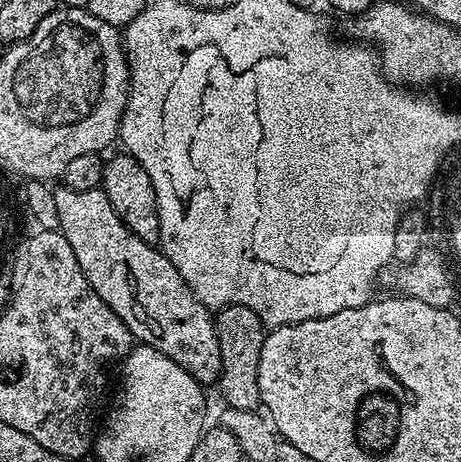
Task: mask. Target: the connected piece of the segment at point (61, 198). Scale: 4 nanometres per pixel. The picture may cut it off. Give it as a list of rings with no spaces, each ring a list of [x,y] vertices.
[[[68,185],[53,189],[54,208],[58,208],[58,229],[66,236],[70,248],[74,248],[74,256],[78,259],[78,268],[90,280],[90,288],[110,304],[110,308],[126,324],[137,343],[153,346],[158,352],[170,356],[201,386],[208,388],[210,384],[219,383],[222,372],[222,352],[218,348],[216,323],[213,311],[203,306],[194,296],[194,292],[182,280],[178,268],[170,264],[163,250],[155,245],[143,242],[131,231],[131,228],[115,214],[110,200],[100,188],[90,191],[72,190]]]

